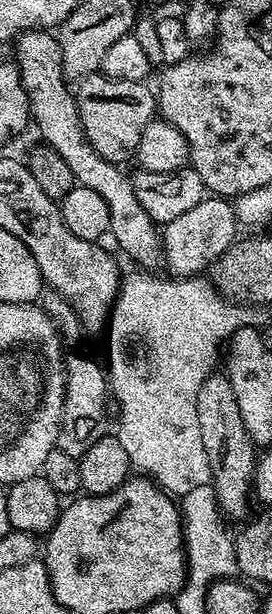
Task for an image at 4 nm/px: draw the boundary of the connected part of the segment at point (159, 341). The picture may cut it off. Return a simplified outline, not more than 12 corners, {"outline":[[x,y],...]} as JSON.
{"outline":[[208,278],[120,280],[107,387],[130,464],[212,484],[195,417],[246,308]]}

